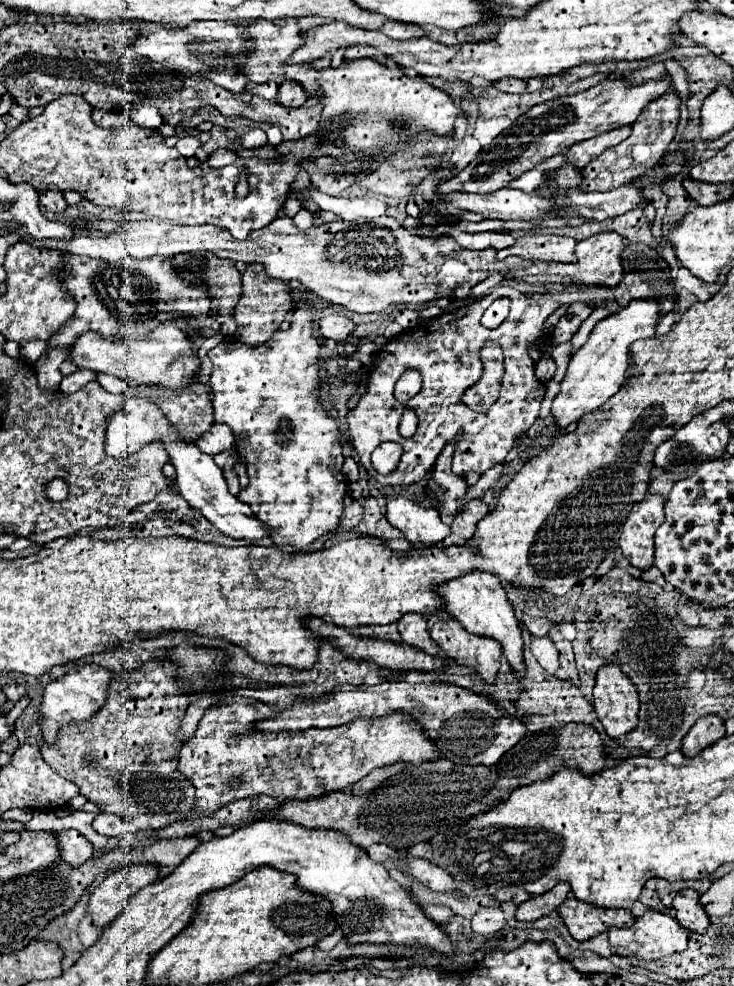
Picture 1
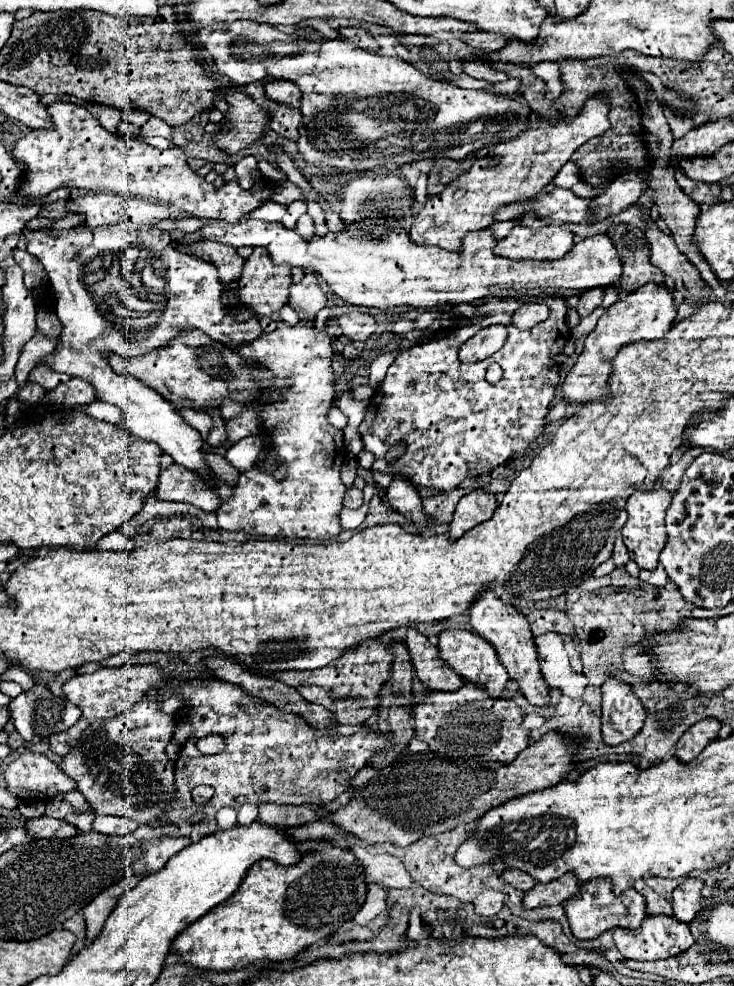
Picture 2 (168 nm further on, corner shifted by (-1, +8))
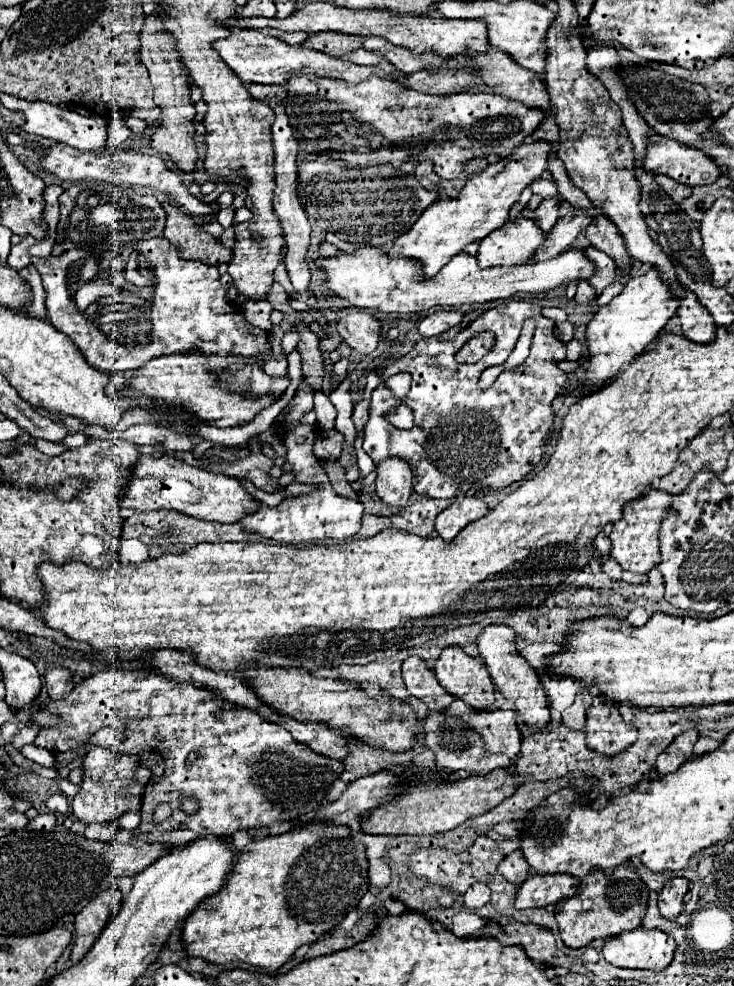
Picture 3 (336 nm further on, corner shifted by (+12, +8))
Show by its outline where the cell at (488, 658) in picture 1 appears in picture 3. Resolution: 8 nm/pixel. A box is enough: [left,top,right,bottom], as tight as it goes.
[434,646,494,710]

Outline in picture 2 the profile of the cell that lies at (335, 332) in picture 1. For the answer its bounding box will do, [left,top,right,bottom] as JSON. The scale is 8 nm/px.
[339,312,377,342]

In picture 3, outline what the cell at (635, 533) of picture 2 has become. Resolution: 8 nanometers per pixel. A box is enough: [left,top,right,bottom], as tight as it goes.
[610,490,672,574]

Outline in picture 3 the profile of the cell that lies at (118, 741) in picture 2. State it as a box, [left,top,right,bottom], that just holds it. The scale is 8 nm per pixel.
[72,746,144,822]

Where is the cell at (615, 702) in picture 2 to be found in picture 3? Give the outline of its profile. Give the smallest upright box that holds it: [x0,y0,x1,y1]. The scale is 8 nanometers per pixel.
[586,704,636,754]

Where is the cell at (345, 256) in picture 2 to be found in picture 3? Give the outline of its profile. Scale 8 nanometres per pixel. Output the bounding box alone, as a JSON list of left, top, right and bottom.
[314,244,596,312]

